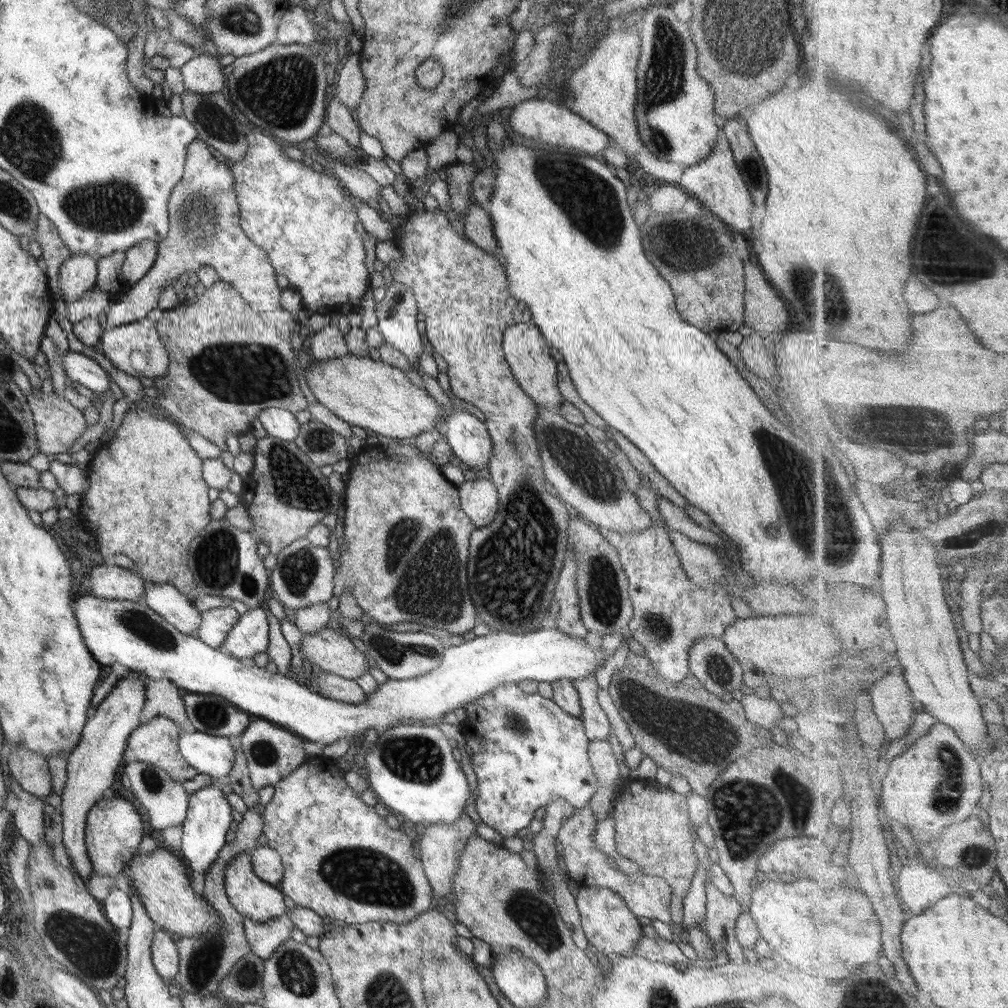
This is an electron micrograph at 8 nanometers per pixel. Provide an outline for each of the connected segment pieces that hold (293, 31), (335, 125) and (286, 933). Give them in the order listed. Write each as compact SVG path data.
M298 5L290 6L279 20L274 43L283 46L299 44L315 48L314 38L312 24L306 18L304 7Z
M335 96L327 104L325 112L327 112L327 115L325 116L324 123L331 129L331 132L341 136L353 148L358 147L361 131L355 122L353 113L346 106L343 106Z
M285 912L285 914L281 916L276 916L271 920L266 920L265 922L255 922L250 918L242 917L242 925L244 935L246 936L245 940L247 940L247 944L250 946L249 953L253 954L253 956L257 956L257 958L263 962L275 952L283 941L290 939L290 932L294 926L289 918L288 912Z

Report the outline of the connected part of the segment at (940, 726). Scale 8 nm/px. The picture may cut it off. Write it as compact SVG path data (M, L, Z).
M935 723L926 735L917 738L911 748L908 747L890 762L887 775L881 782L883 818L904 824L909 828L910 834L917 838L917 842L923 842L927 846L931 840L936 841L941 836L945 826L967 820L973 810L978 808L977 804L986 788L980 765L981 760L957 736L956 729L945 723Z

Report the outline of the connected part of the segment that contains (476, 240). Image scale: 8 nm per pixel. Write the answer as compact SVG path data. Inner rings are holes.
M470 203L464 213L463 223L465 236L477 248L490 254L497 251L490 216L481 207Z

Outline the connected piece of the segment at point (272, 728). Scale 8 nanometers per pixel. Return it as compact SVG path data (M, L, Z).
M265 719L253 720L245 727L240 734L240 750L246 759L248 775L256 791L285 778L304 763L306 756L301 738Z

